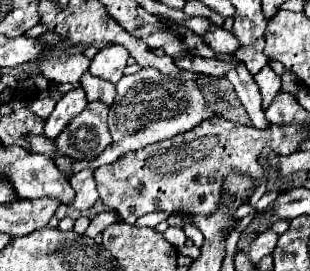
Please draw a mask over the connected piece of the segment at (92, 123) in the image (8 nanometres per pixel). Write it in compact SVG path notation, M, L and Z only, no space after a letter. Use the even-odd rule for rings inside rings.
M93 101L93 103L87 103L87 107L65 127L63 135L59 135L57 143L51 143L51 139L45 139L45 135L31 135L31 151L33 153L41 153L41 155L49 155L53 157L55 151L63 153L63 155L69 155L73 159L95 159L97 155L103 153L103 149L111 147L113 145L113 139L111 139L111 133L109 133L109 127L107 127L107 111L109 111L109 105L101 103L101 101Z

